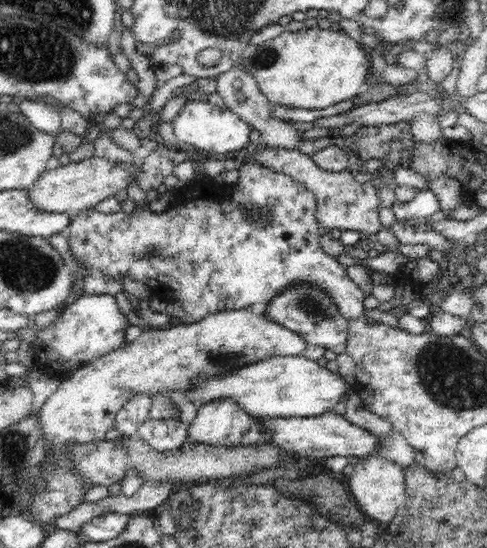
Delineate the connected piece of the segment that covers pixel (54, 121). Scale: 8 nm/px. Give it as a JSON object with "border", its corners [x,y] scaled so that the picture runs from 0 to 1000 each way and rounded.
{"border":[[[53,181],[39,190],[39,203],[74,235],[90,243],[115,248],[127,237],[123,204],[115,193]]]}

